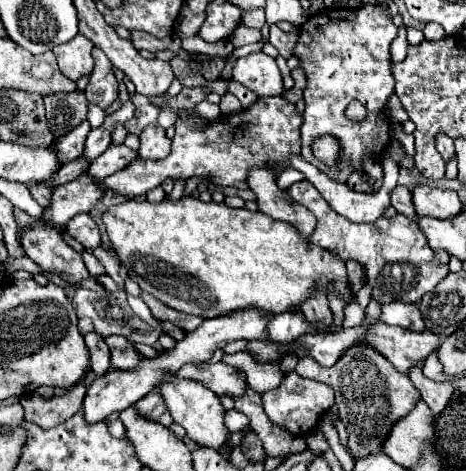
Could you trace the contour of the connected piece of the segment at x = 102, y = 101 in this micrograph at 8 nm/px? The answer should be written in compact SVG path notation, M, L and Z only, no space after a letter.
M94 47L92 55L94 55L94 61L96 61L96 67L90 75L90 83L88 83L84 93L86 93L86 97L96 95L94 97L96 105L106 109L118 99L118 81L112 73L112 63L110 63L110 59L106 59L104 51L100 47Z

